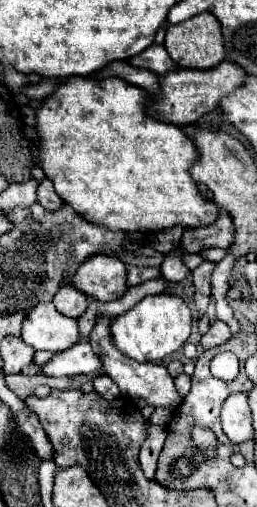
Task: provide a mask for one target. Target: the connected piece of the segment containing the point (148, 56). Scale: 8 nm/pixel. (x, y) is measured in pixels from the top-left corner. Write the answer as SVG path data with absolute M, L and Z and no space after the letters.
M153 43L151 47L147 47L143 53L131 57L129 63L131 63L133 67L149 69L149 71L159 73L159 75L165 75L165 73L171 73L171 71L179 69L179 67L175 67L175 63L171 61L171 57L165 53L165 47L163 47L163 45L157 45L157 43Z

